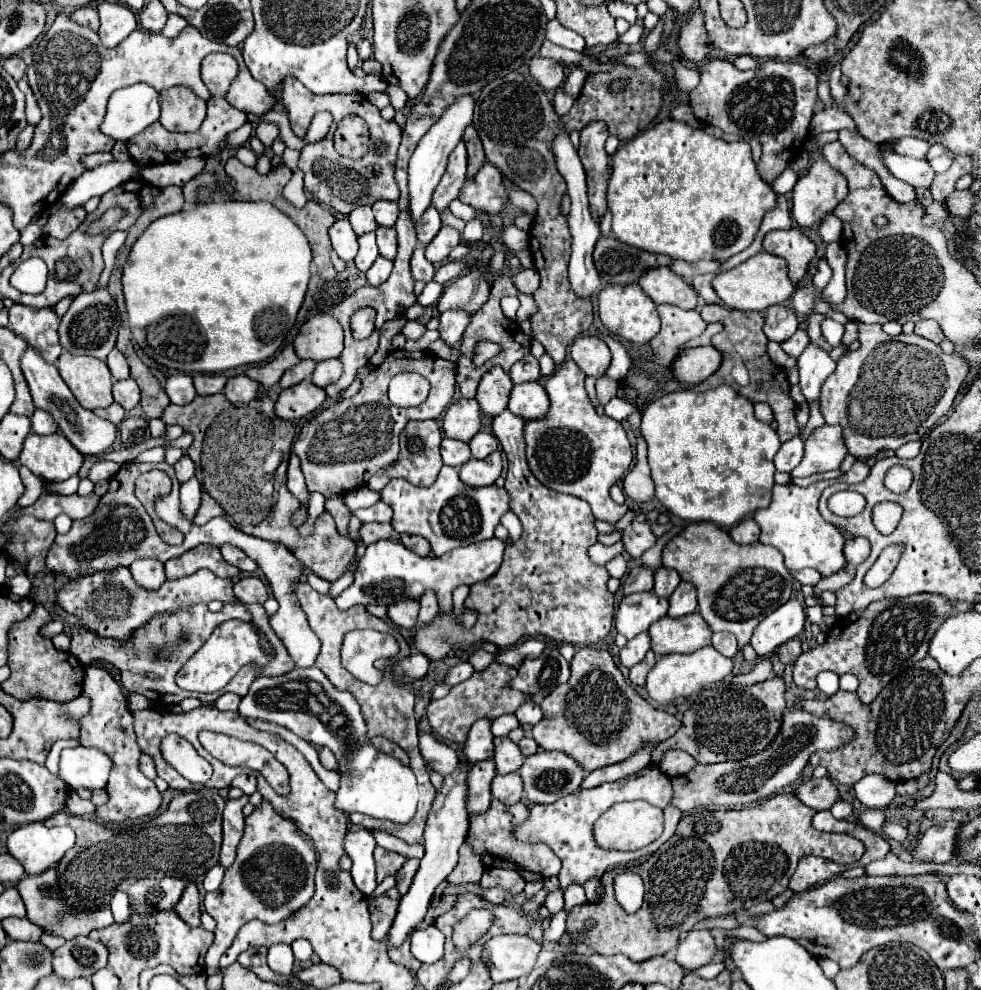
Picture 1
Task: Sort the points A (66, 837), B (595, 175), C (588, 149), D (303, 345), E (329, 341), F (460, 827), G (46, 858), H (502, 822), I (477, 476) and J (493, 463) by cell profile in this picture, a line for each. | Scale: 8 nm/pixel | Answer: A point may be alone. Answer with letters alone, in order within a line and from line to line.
A G
B C
D E
F
H
I J

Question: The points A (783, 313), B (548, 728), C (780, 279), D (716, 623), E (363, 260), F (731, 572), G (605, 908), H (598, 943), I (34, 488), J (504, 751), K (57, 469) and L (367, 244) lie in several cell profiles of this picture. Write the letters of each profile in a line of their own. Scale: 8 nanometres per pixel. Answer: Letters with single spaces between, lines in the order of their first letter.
A
B
C
D F
E L
G H
I
J
K

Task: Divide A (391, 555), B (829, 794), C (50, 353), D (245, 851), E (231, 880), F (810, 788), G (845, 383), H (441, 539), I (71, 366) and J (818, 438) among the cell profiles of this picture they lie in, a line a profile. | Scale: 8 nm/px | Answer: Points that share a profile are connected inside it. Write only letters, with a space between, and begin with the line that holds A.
A
B F
C
D E
G
H
I
J

